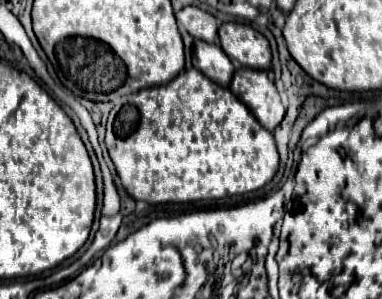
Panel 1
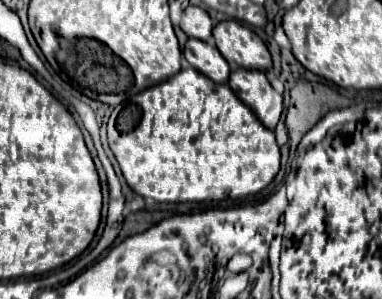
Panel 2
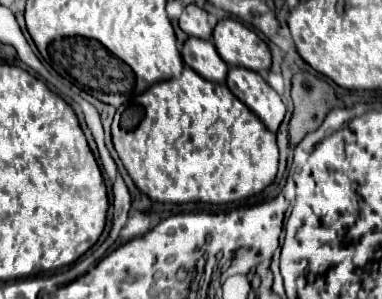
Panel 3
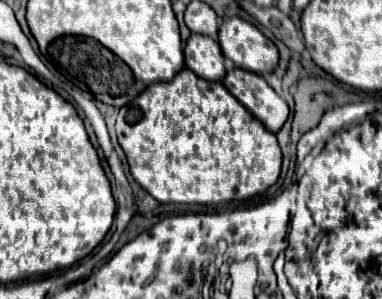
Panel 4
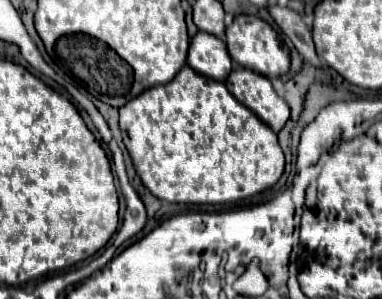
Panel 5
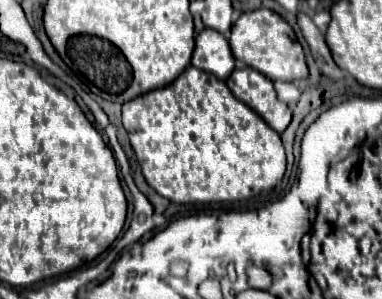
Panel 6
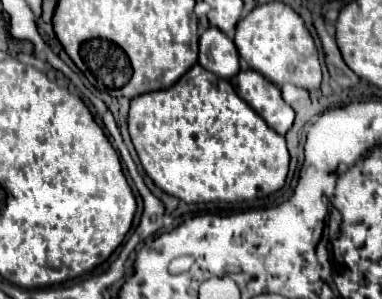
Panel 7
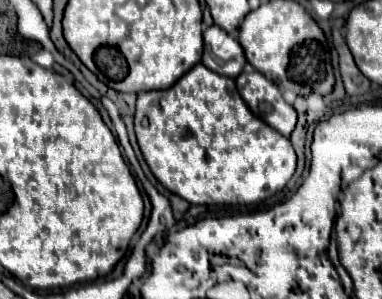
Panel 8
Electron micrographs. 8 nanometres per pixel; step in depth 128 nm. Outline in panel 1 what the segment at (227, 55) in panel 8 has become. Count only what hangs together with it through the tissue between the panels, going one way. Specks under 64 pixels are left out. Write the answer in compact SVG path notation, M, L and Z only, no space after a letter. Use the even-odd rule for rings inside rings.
M196 40L192 64L194 64L194 68L204 72L212 82L216 82L220 86L228 86L234 76L232 62L228 60L228 56L224 56L222 48L216 44Z

